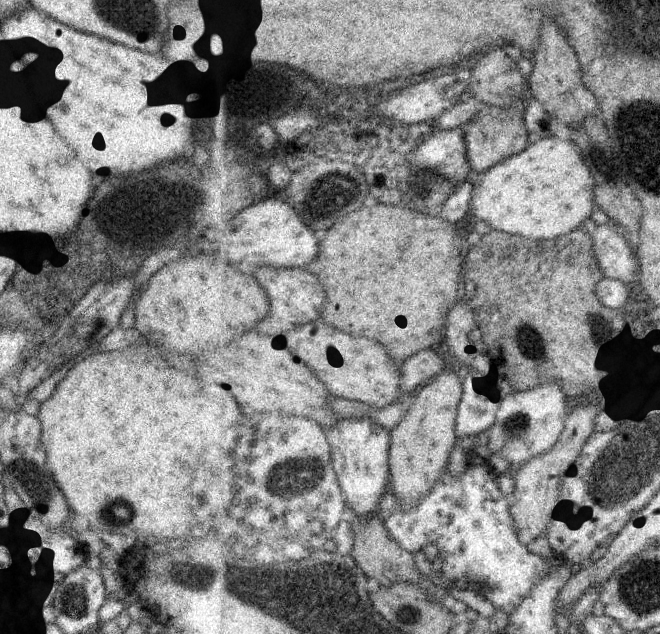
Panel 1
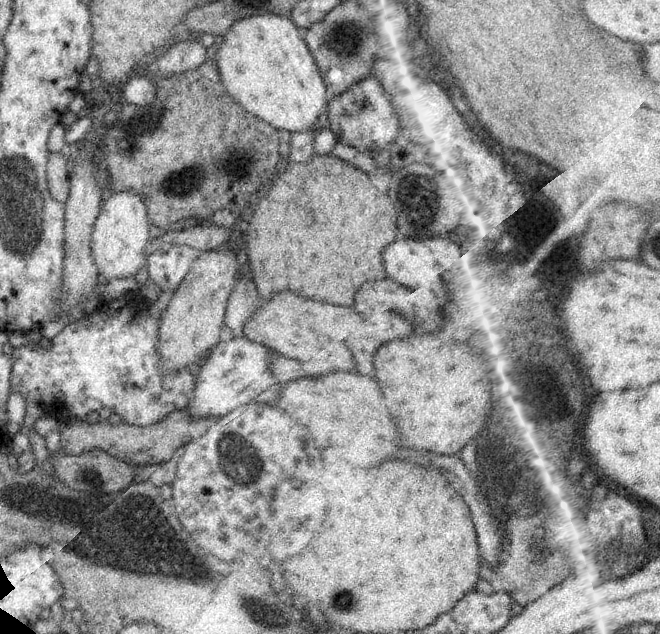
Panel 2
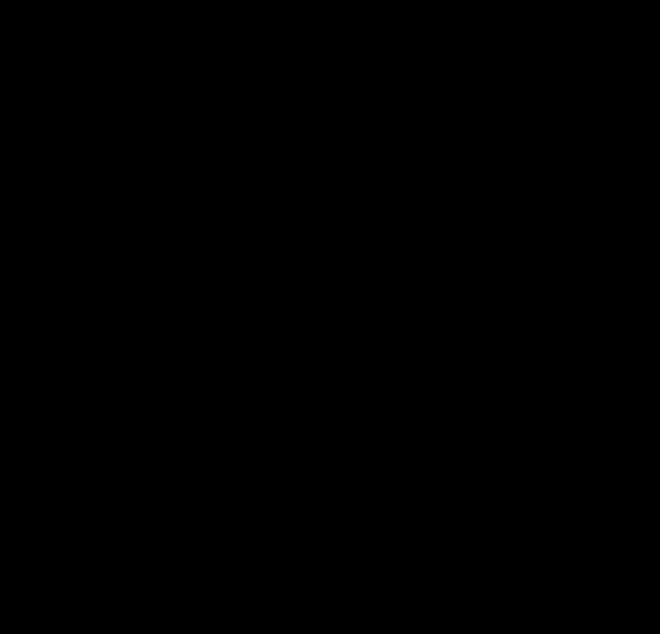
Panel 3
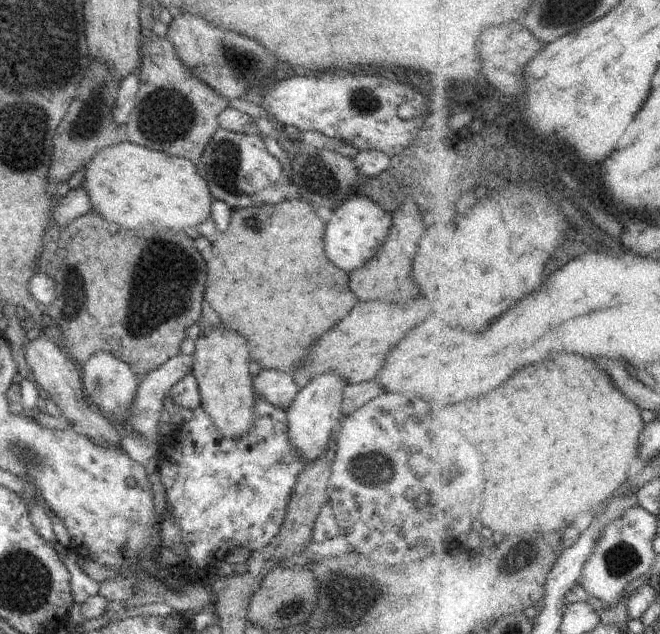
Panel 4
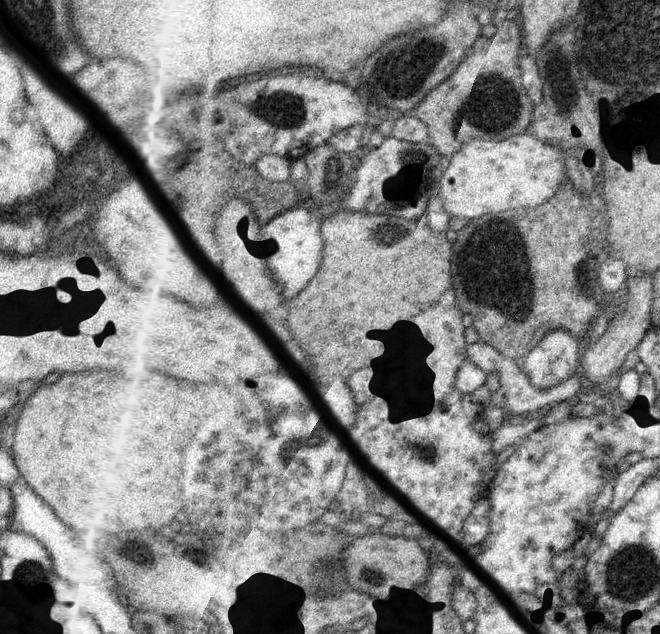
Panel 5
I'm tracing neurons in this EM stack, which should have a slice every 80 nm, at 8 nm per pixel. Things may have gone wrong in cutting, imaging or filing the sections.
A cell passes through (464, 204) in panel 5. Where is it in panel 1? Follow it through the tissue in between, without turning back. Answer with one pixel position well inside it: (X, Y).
(549, 191)

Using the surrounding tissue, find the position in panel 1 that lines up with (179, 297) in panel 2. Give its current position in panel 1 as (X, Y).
(449, 421)

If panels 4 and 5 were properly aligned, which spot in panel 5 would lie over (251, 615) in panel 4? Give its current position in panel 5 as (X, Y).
(427, 586)

